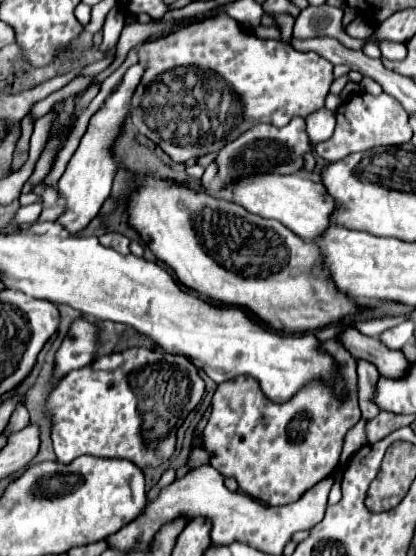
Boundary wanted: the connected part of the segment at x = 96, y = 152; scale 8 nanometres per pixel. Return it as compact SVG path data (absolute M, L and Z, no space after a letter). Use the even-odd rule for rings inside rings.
M136 63L126 71L126 75L122 77L120 85L116 87L116 91L108 97L108 101L104 103L104 107L92 115L88 131L84 133L80 147L76 149L76 153L72 155L64 175L60 177L56 189L60 193L60 199L64 199L64 213L56 219L58 225L62 225L70 235L80 233L98 213L100 207L104 205L106 197L110 195L110 187L112 187L112 177L116 171L116 161L112 157L112 143L118 137L124 117L130 111L130 97L136 89L136 85L140 83L140 77L144 73L144 67L140 63Z

